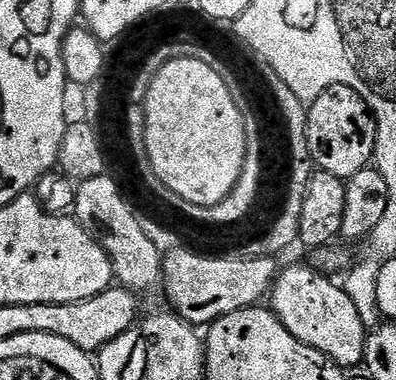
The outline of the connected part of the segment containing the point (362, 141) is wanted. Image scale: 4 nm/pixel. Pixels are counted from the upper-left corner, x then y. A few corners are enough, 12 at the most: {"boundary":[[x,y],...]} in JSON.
{"boundary":[[335,85],[310,102],[306,139],[319,172],[373,164],[376,119]]}

